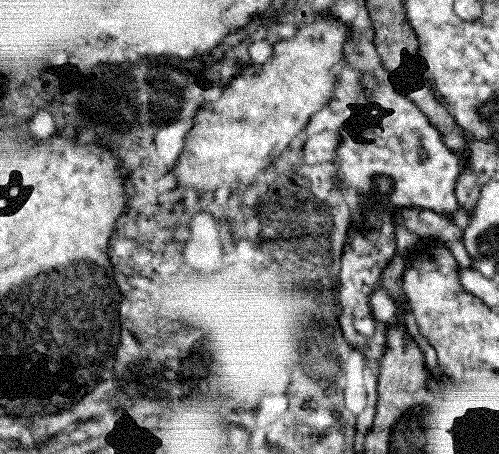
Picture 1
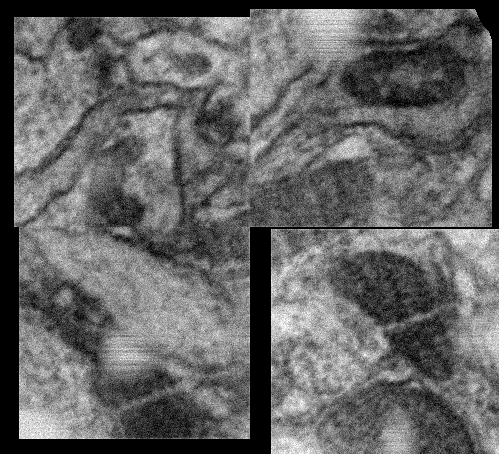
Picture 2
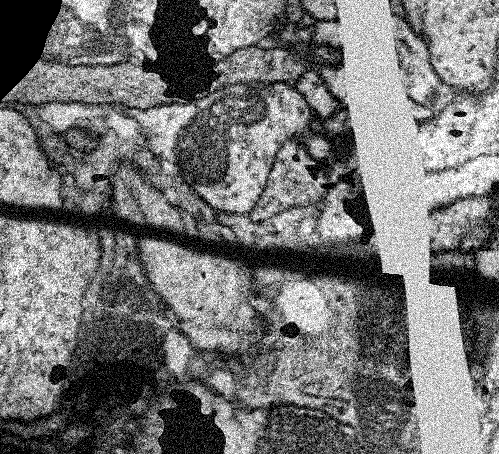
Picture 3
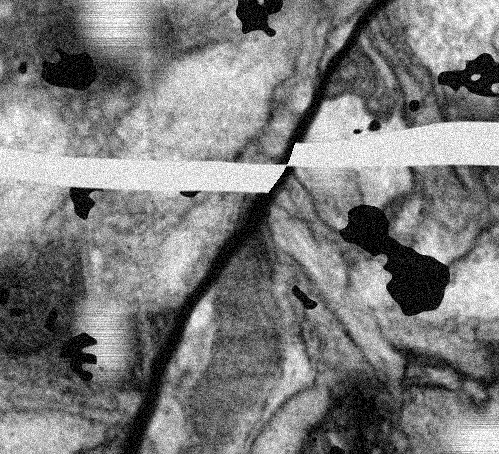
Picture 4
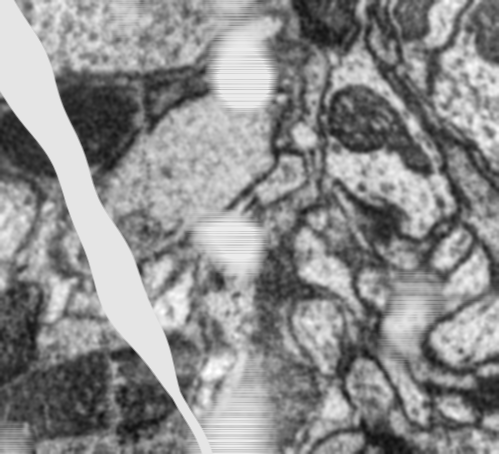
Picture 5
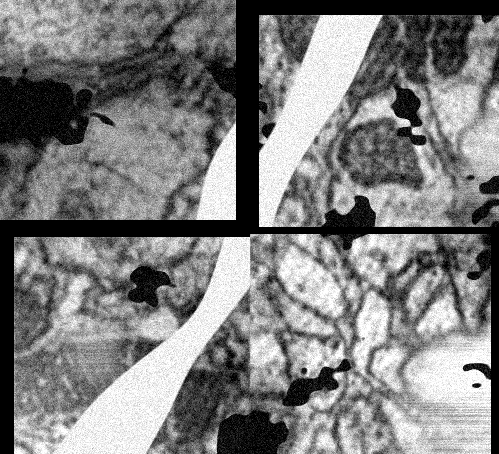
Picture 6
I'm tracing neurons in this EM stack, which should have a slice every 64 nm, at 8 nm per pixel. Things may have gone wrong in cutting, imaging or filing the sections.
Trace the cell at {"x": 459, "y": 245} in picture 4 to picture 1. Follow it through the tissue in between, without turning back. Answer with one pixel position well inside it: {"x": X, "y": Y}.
{"x": 491, "y": 238}

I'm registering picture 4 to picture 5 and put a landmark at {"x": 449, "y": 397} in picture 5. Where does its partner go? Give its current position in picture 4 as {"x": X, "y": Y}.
{"x": 424, "y": 359}

